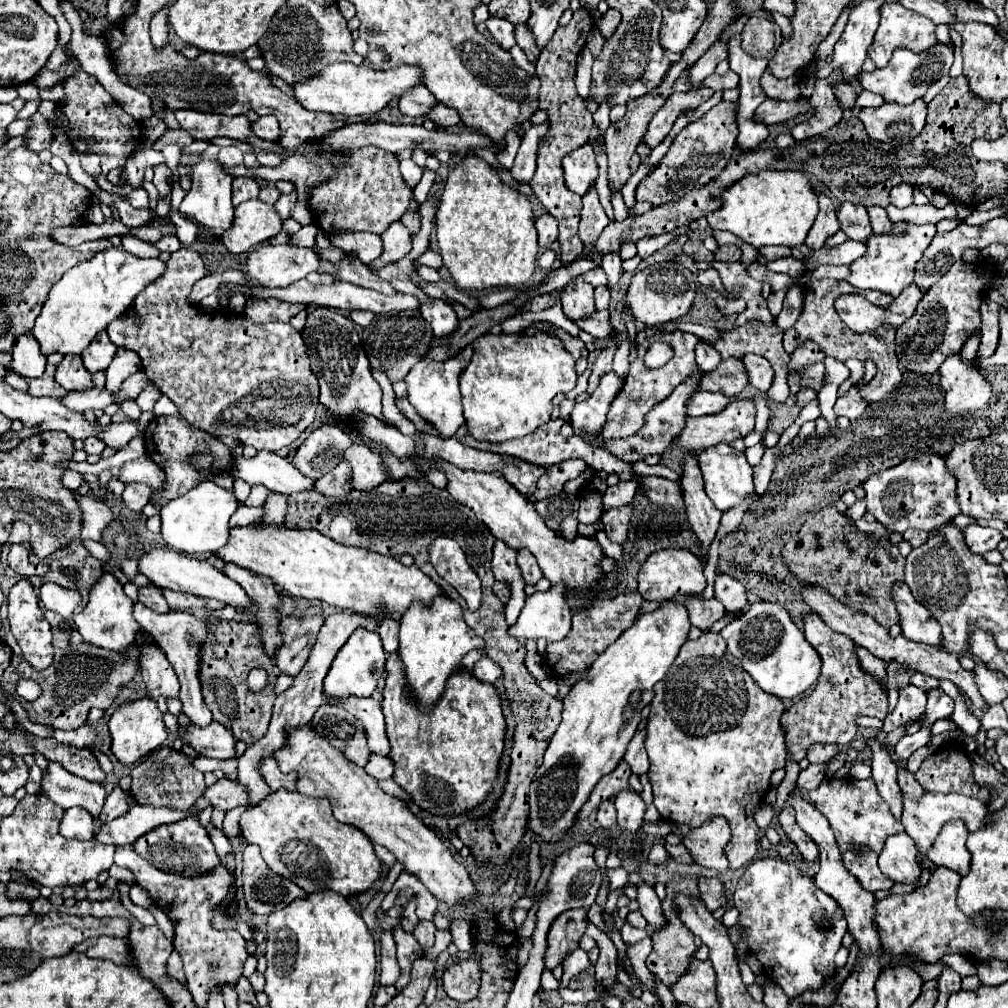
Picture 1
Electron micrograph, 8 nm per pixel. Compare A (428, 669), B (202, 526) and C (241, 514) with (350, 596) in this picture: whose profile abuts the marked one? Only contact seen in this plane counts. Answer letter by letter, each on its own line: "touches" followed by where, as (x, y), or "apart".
A: touches (420, 602)
B: touches (226, 543)
C: touches (244, 525)

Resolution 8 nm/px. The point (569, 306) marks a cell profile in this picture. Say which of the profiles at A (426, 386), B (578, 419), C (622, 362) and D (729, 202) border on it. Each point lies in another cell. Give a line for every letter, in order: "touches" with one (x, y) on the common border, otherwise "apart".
A: apart
B: apart
C: apart
D: apart

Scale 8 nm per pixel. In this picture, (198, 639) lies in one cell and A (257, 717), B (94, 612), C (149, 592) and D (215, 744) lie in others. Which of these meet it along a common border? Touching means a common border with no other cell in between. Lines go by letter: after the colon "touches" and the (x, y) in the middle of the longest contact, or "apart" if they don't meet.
A: touches (199, 672)
B: touches (134, 617)
C: touches (148, 607)
D: touches (201, 725)

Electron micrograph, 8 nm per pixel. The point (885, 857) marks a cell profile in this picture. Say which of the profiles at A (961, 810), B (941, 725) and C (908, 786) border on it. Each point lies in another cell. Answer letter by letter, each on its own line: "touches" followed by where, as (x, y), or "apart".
A: touches (912, 840)
B: apart
C: apart

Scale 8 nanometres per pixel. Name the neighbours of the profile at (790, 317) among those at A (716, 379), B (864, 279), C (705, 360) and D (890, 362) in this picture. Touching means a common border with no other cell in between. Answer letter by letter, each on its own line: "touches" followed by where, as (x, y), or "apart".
A: apart
B: apart
C: apart
D: touches (800, 311)

